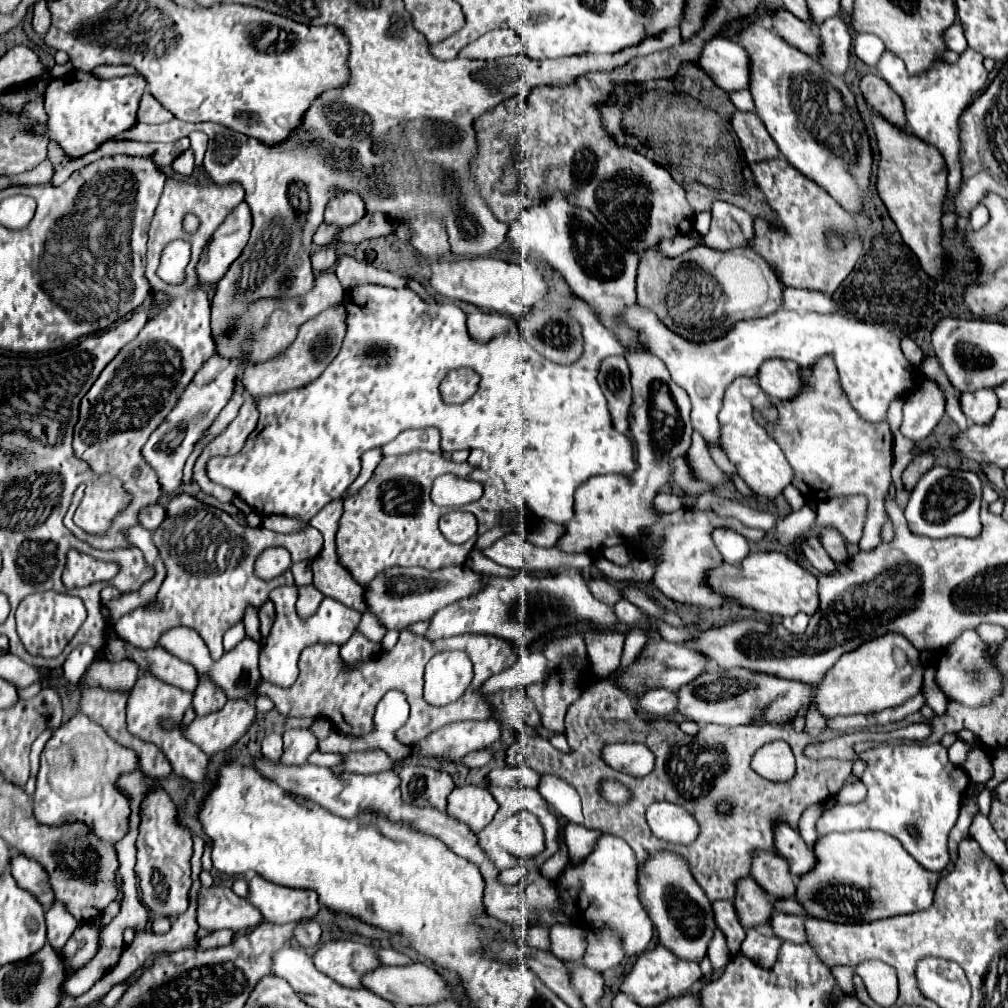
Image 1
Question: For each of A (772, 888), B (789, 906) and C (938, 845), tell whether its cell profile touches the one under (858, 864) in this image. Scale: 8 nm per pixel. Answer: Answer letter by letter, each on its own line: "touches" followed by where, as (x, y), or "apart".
A: touches (794, 887)
B: touches (802, 905)
C: touches (898, 841)

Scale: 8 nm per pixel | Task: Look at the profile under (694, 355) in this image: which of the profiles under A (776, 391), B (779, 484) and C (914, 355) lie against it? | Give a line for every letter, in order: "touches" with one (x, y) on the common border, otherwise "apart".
A: touches (780, 359)
B: touches (721, 406)
C: touches (908, 361)

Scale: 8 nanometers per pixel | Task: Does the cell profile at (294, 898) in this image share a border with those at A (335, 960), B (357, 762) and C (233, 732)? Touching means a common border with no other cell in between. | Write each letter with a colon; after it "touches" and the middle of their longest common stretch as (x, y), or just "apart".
A: apart
B: apart
C: apart

